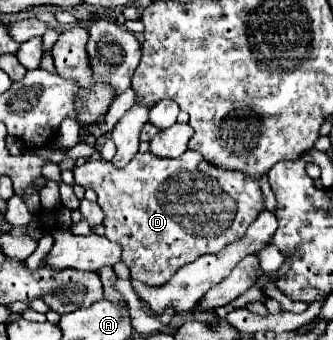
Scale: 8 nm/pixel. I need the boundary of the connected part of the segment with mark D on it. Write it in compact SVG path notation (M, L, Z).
M186 151L178 159L160 159L152 153L136 153L134 159L118 169L108 161L88 159L82 167L74 167L76 185L90 187L98 195L98 205L104 211L106 237L122 245L122 261L132 273L132 279L138 279L146 285L168 283L174 273L192 263L194 259L206 253L218 253L226 245L240 239L250 221L264 211L264 195L260 183L254 177L242 171L230 171L216 167L202 159L196 151Z

